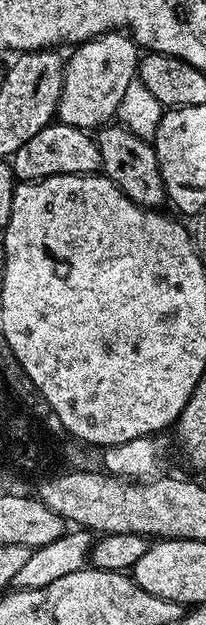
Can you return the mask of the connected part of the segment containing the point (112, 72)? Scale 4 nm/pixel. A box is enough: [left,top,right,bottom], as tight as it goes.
[56,31,140,132]

